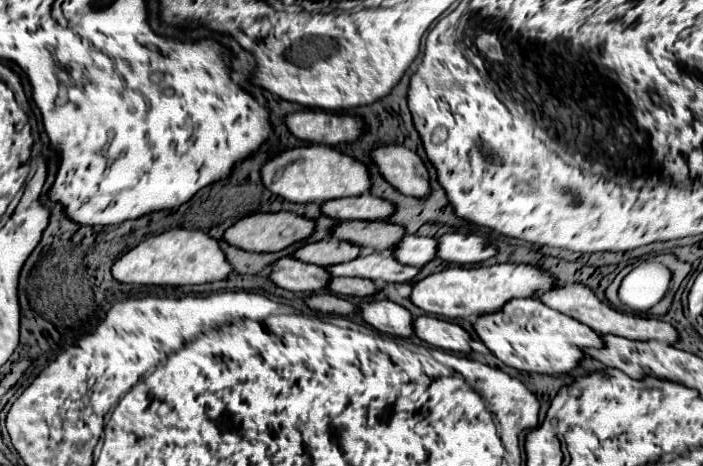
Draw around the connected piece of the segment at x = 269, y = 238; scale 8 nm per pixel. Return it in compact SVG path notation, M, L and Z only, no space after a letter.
M273 212L273 214L251 214L241 218L235 226L225 232L225 240L233 246L241 244L239 248L251 252L281 252L291 244L297 244L315 232L315 220L295 214L295 212Z

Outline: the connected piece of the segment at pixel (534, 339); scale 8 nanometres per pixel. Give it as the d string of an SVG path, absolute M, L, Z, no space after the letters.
M537 298L509 300L495 314L485 314L475 322L475 330L485 346L505 364L539 374L569 374L587 356L585 348L603 348L601 336L589 326L565 316Z

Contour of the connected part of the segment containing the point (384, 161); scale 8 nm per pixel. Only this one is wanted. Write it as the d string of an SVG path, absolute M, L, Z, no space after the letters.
M379 146L371 152L373 162L379 166L383 178L391 182L401 194L425 200L431 196L429 170L423 160L405 146Z

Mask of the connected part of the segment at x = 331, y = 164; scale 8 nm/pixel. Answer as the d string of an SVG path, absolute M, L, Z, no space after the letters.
M319 144L299 146L281 152L261 168L261 178L267 190L289 202L299 202L299 204L309 204L309 202L321 204L335 198L359 196L371 190L371 176L361 160L341 154L331 146L319 146Z

